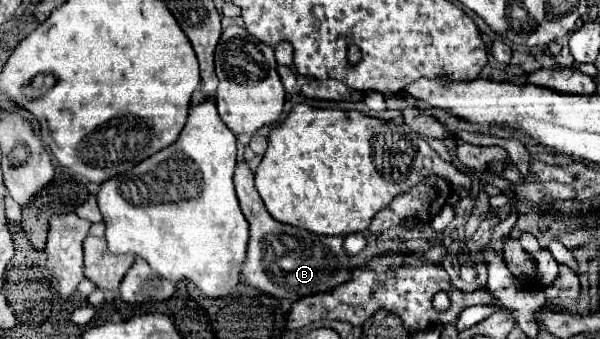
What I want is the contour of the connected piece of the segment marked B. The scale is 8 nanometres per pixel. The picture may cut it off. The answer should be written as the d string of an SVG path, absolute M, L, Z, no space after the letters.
M246 161L238 163L234 185L242 213L250 223L250 241L246 249L246 259L242 263L244 281L272 297L290 299L290 301L298 301L308 295L326 293L350 281L354 267L350 265L350 255L344 251L344 237L342 235L318 237L316 233L274 221L274 217L266 211L252 179L254 175L248 169Z

